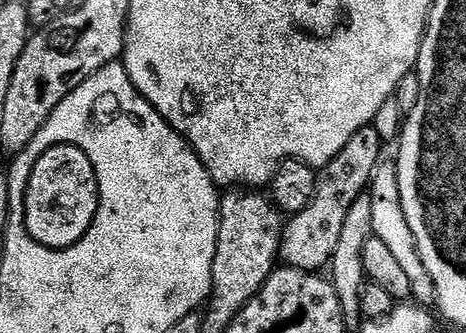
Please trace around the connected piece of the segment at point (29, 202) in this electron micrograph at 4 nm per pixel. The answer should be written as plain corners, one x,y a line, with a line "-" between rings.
77,146
48,147
34,160
23,196
26,227
33,239
55,250
71,247
88,231
99,207
99,186
92,162

